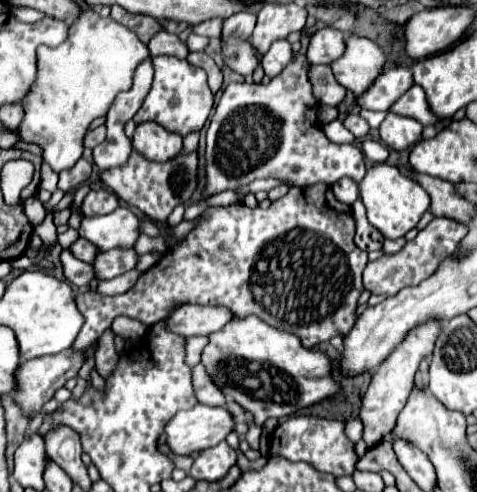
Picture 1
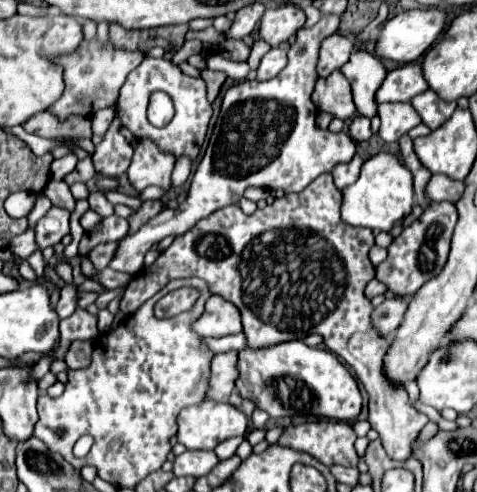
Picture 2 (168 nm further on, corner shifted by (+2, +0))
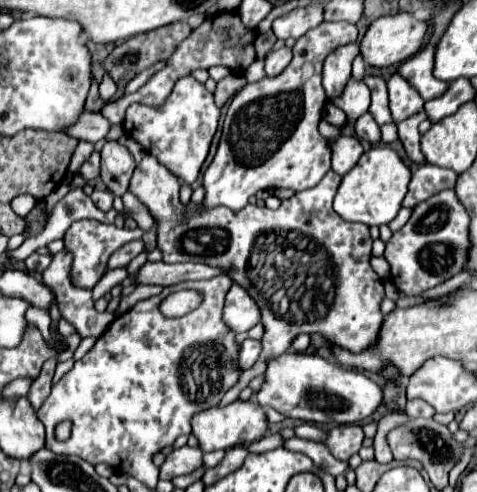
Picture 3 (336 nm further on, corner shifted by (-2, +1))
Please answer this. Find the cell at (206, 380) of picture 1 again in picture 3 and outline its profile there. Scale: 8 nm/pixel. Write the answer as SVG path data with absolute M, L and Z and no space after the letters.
M245 339L241 343L241 353L239 353L241 369L251 369L251 365L255 365L257 359L259 359L259 341Z

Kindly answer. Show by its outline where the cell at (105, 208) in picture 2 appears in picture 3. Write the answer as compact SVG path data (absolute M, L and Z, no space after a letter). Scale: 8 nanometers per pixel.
M95 189L93 195L91 195L91 199L93 199L93 203L101 211L109 211L113 207L113 195L109 191L105 191L105 189Z

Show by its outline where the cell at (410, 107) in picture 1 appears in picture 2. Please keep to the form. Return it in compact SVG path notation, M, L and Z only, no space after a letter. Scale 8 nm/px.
M425 90L423 94L417 94L415 98L411 98L411 104L415 106L423 122L433 130L439 128L443 122L447 122L457 108L455 102L441 100L437 94L433 94L433 90Z

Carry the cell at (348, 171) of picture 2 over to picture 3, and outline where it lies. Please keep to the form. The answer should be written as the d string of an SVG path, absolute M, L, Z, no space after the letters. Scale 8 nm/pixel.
M339 135L333 141L333 155L331 155L331 169L339 175L345 175L363 155L363 145L357 137Z

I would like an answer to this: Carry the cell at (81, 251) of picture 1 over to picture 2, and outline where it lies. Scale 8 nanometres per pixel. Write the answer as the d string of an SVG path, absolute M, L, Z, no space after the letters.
M117 242L99 244L99 246L95 246L95 248L87 254L87 258L93 262L93 266L95 266L97 270L101 270L101 268L105 268L105 266L111 262L111 258L113 258L113 254L115 254L115 248L117 248Z

